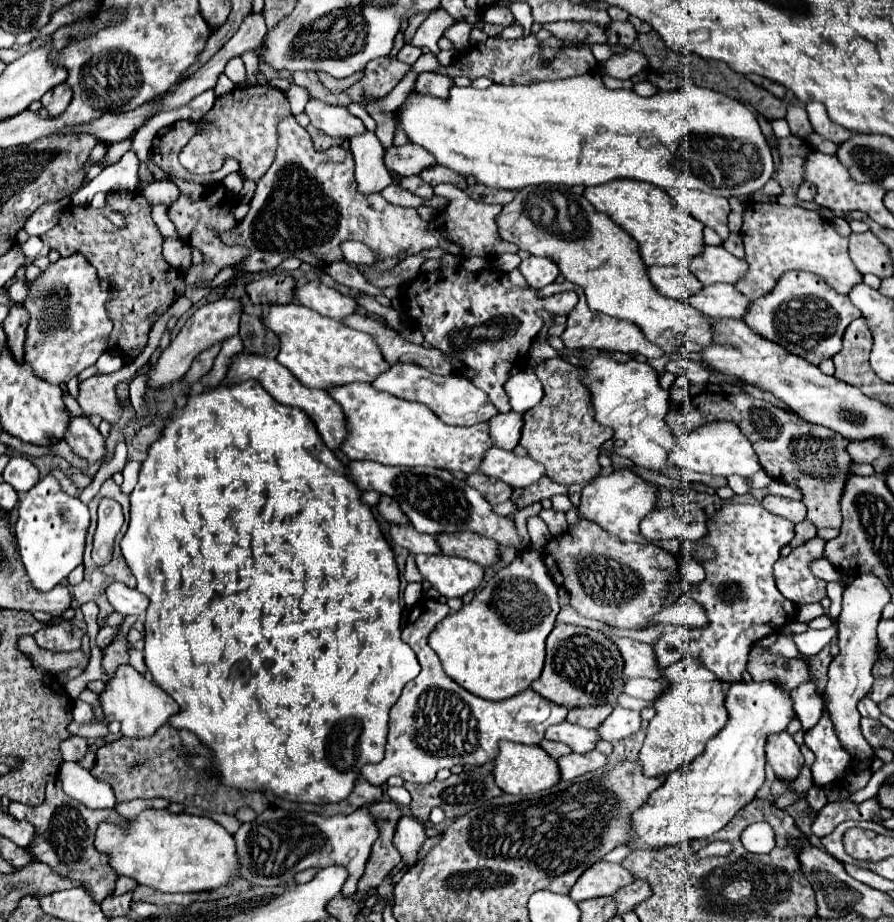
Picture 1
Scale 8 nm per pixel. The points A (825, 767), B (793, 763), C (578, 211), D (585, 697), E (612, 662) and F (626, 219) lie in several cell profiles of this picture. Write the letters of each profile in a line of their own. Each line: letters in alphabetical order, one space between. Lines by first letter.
A
B
C
D E
F

